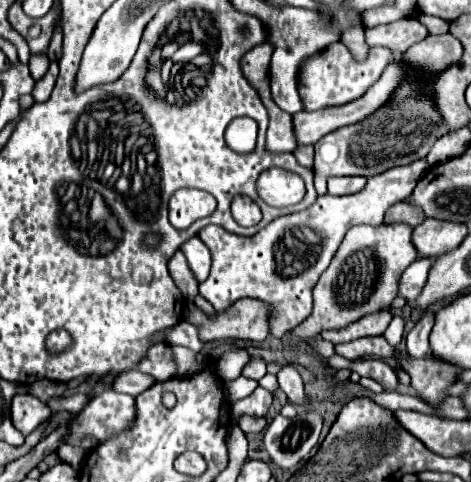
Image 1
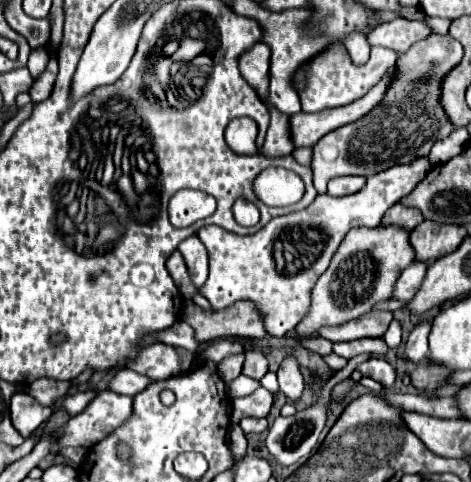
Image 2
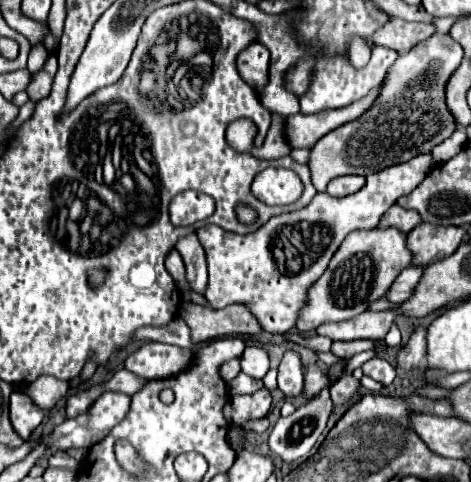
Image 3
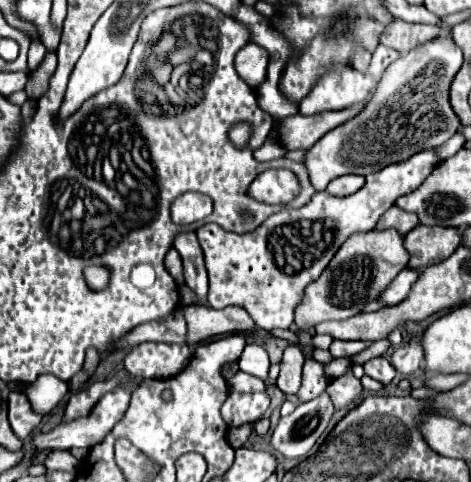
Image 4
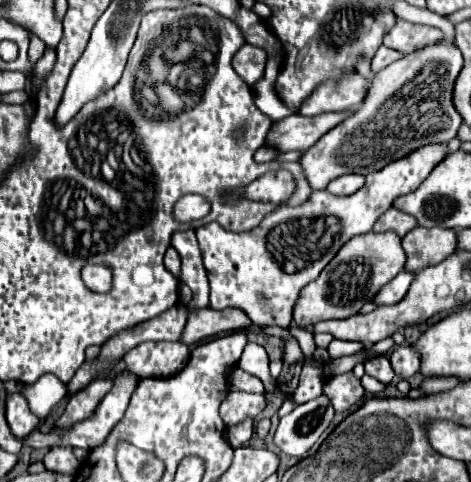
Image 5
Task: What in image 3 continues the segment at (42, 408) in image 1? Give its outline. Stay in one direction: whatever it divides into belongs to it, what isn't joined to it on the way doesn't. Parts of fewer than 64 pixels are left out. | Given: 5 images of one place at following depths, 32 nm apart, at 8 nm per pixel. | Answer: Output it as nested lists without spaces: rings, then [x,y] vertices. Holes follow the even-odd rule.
[[[12,392],[12,396],[10,396],[10,422],[20,438],[28,440],[32,430],[46,416],[48,416],[48,412],[40,412],[40,408],[36,408],[24,392]]]

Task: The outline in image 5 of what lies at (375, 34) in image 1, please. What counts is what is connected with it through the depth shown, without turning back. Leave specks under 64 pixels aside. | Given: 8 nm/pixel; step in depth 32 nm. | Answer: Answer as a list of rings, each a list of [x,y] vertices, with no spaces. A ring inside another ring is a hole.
[[[398,20],[396,26],[384,38],[384,44],[402,54],[410,54],[410,52],[422,50],[426,46],[438,44],[440,40],[442,40],[442,32],[438,28]]]

